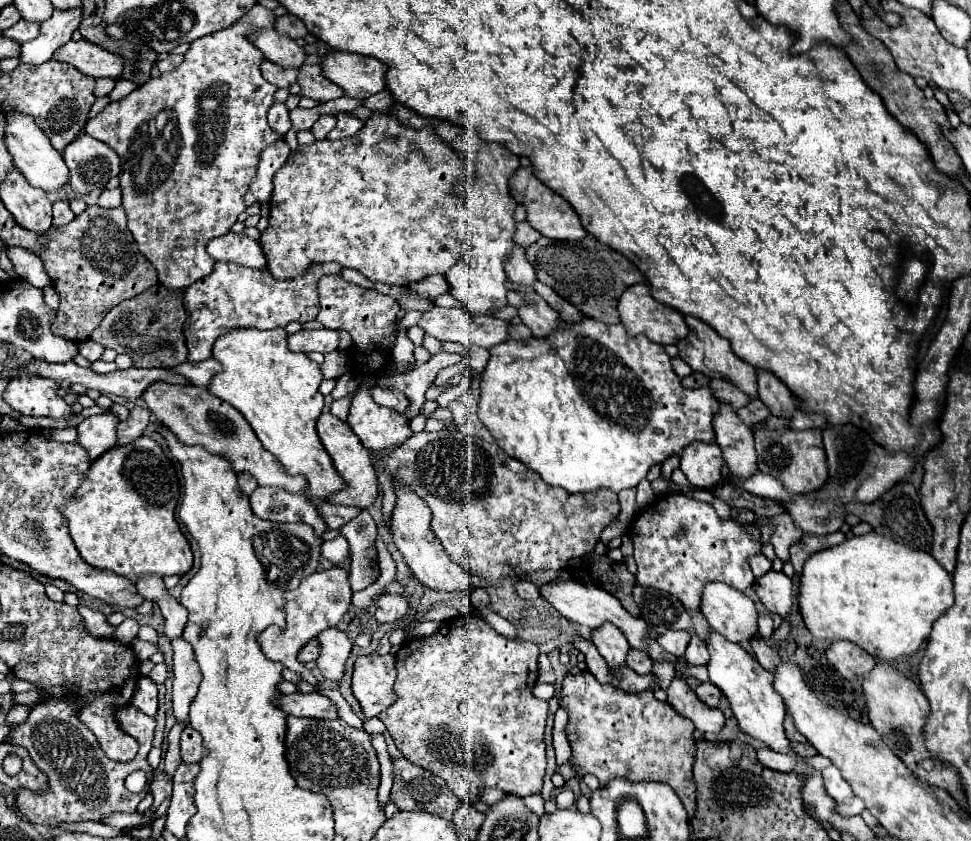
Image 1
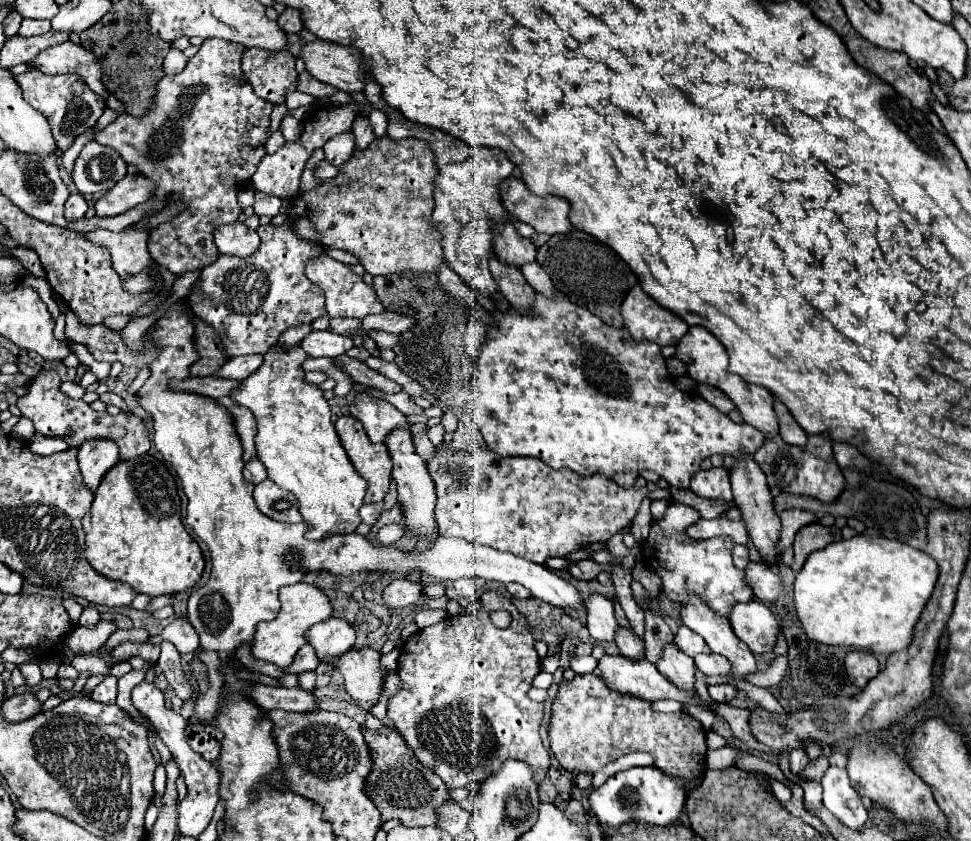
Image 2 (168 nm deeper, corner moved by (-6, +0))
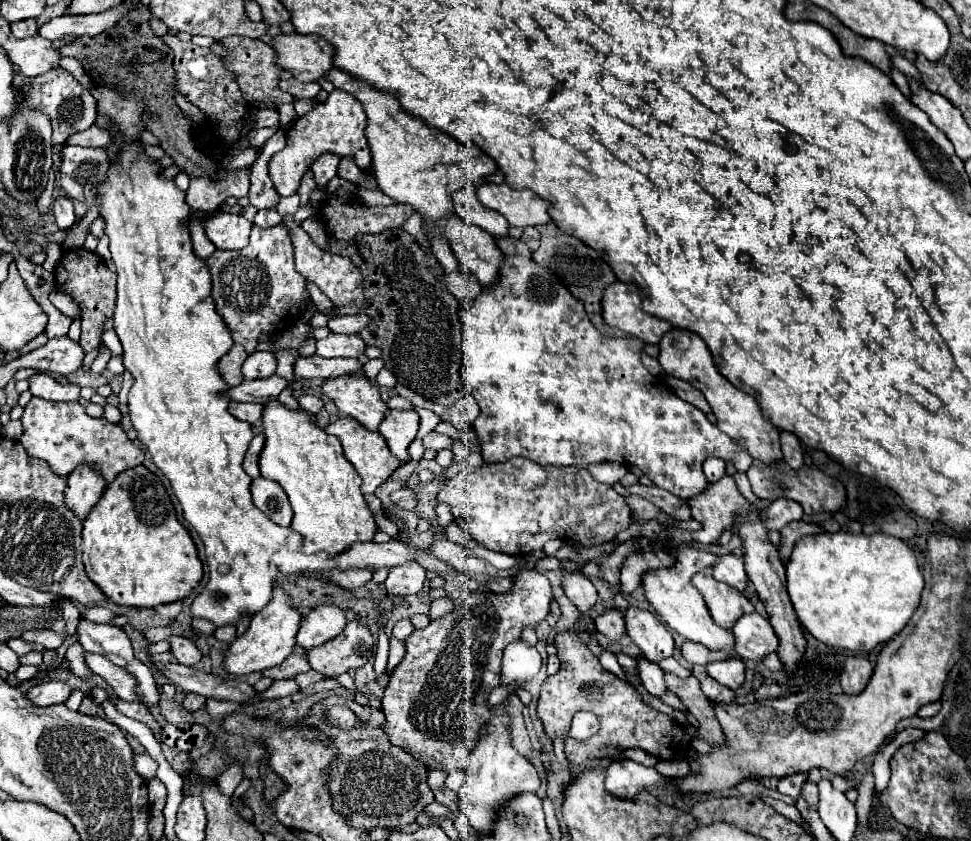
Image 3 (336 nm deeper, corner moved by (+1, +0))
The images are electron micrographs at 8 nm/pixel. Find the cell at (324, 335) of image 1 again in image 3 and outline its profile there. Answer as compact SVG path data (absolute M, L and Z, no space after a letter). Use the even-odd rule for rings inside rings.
M329 334L323 340L317 340L317 356L323 358L335 358L335 356L347 356L357 358L365 352L365 342L357 334Z

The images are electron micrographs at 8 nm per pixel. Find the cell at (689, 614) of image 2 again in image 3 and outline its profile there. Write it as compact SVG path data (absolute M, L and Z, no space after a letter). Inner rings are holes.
M681 544L679 548L679 558L671 568L657 568L657 570L649 570L643 576L643 588L645 588L645 596L651 602L651 606L657 610L657 614L667 622L667 626L675 632L679 632L683 638L693 640L703 644L709 650L723 650L729 658L737 658L735 654L735 638L731 634L731 630L719 628L711 614L709 608L701 596L701 592L697 592L691 586L691 576L695 572L699 572L705 566L713 566L721 556L693 548L691 544Z

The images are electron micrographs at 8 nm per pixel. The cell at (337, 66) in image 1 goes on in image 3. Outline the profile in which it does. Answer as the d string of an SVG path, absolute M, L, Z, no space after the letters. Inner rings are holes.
M279 34L273 38L273 48L277 52L277 64L285 70L291 70L293 76L301 82L317 82L327 76L327 72L333 68L333 56L335 48L317 34L301 36L301 34Z

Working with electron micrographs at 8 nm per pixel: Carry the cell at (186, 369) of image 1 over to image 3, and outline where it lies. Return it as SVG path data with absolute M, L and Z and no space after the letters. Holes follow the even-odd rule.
M255 352L245 360L241 372L245 380L255 380L255 378L269 378L271 374L275 374L275 368L277 358L271 352Z

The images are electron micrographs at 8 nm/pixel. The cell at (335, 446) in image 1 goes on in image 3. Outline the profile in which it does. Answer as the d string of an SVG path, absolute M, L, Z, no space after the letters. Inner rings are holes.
M339 418L339 420L331 422L325 430L341 440L345 458L355 466L355 470L357 470L359 476L363 478L361 492L363 492L365 496L367 496L367 494L373 494L373 492L391 476L391 472L401 466L401 462L389 452L383 436L381 436L379 432L371 432L371 430L363 428L363 426L361 426L357 420L353 420L353 418Z

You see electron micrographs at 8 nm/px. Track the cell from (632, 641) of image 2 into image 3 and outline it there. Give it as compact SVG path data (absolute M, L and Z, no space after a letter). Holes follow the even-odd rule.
M611 608L605 614L601 614L599 618L595 618L595 630L603 636L607 636L609 640L621 640L625 636L625 620L623 614L619 614L619 610Z

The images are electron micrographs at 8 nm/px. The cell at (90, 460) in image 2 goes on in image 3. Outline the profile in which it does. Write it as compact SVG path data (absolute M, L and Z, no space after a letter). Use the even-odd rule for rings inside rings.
M81 464L69 474L69 482L65 488L65 504L83 520L89 510L97 504L105 490L105 480L101 480L101 472L97 468L89 468L89 464Z

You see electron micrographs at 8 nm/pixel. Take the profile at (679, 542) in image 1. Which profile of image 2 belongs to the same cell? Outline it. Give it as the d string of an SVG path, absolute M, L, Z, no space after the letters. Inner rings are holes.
M672 502L666 510L666 516L658 520L646 538L650 550L646 550L648 562L654 572L662 578L664 592L674 602L684 602L692 594L698 594L704 602L708 602L716 612L728 616L738 602L752 602L752 590L744 586L742 570L732 564L732 540L730 538L712 538L712 540L690 540L686 534L688 524L696 522L700 516L692 512L692 508L684 508L682 504Z

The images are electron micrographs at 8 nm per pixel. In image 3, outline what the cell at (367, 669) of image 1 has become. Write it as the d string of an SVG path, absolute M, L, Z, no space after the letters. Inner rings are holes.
M349 622L333 640L307 650L313 670L323 676L339 676L361 668L373 656L373 636L363 624Z

